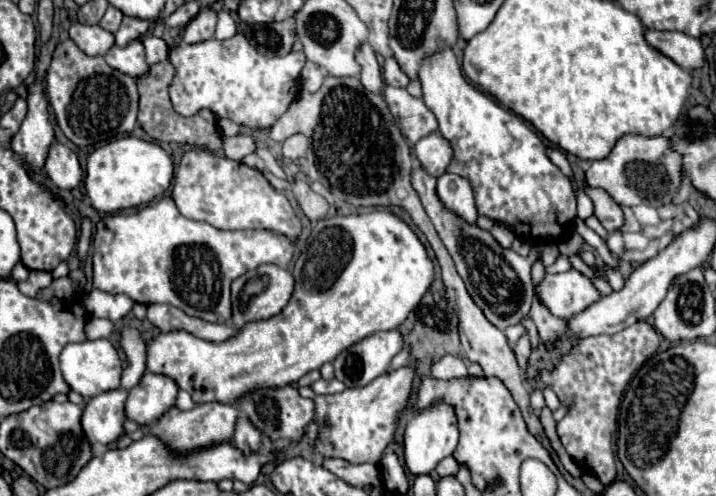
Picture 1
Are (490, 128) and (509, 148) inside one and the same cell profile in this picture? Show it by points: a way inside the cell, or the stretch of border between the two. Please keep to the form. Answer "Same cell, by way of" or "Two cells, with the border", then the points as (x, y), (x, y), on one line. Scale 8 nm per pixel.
Same cell, by way of (498, 139)

